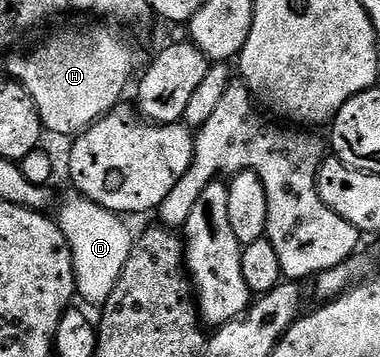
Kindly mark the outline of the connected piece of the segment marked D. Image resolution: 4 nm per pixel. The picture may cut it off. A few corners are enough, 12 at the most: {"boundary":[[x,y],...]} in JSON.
{"boundary":[[80,195],[55,220],[76,296],[111,295],[135,237],[118,214]]}

